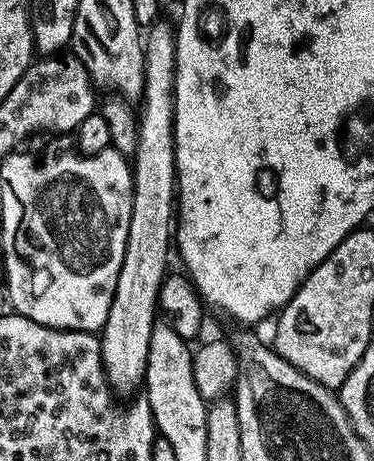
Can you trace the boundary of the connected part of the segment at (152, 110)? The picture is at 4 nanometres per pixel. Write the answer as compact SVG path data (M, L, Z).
M165 19L158 20L157 24L148 26L143 44L145 90L139 102L137 150L131 158L131 227L127 231L127 251L123 251L123 267L119 267L119 283L115 283L111 311L107 311L107 323L99 331L105 374L109 385L119 395L142 388L147 347L151 347L151 331L159 317L159 291L171 269L169 253L171 257L171 246L175 241L177 164L173 142L173 84L177 69L177 39L174 26L168 25Z

